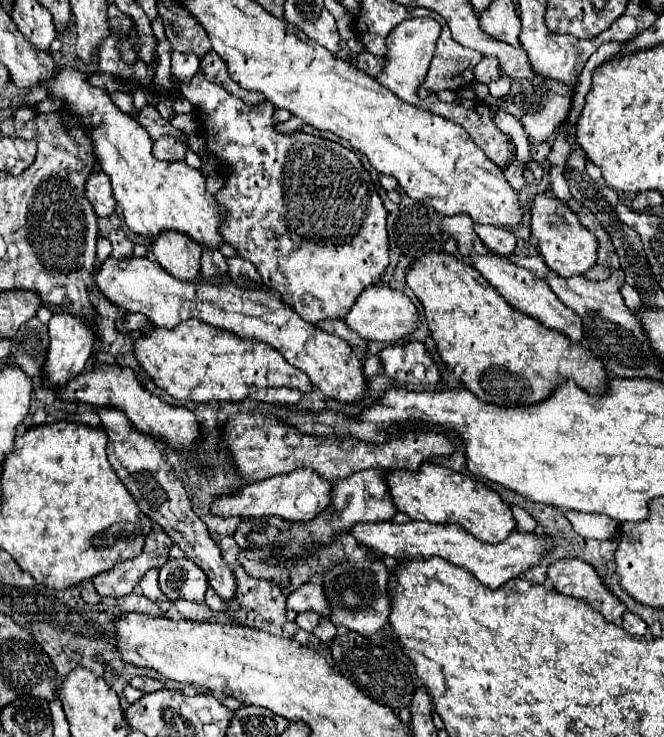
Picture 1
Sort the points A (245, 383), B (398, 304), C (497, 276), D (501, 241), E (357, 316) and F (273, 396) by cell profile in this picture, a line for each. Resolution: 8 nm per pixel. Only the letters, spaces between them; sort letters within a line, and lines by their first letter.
A
B E
C
D
F

